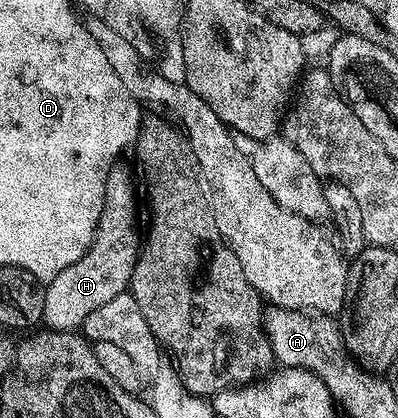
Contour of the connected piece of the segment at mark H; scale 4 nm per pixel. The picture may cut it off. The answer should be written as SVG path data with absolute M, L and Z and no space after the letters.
M120 161L113 163L106 177L102 217L98 217L92 244L74 265L66 265L66 269L44 287L42 323L45 328L53 331L83 328L86 317L90 317L94 309L129 290L142 246L142 227L136 224L136 187L132 184L131 173L122 164Z

